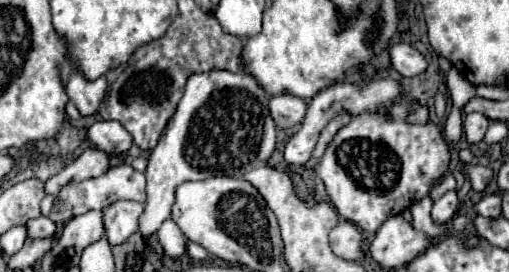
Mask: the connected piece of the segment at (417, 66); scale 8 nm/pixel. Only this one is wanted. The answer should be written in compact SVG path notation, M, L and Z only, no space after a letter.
M395 43L389 47L391 67L399 71L403 77L413 77L415 73L423 73L427 69L427 61L419 51L415 51L407 43Z

